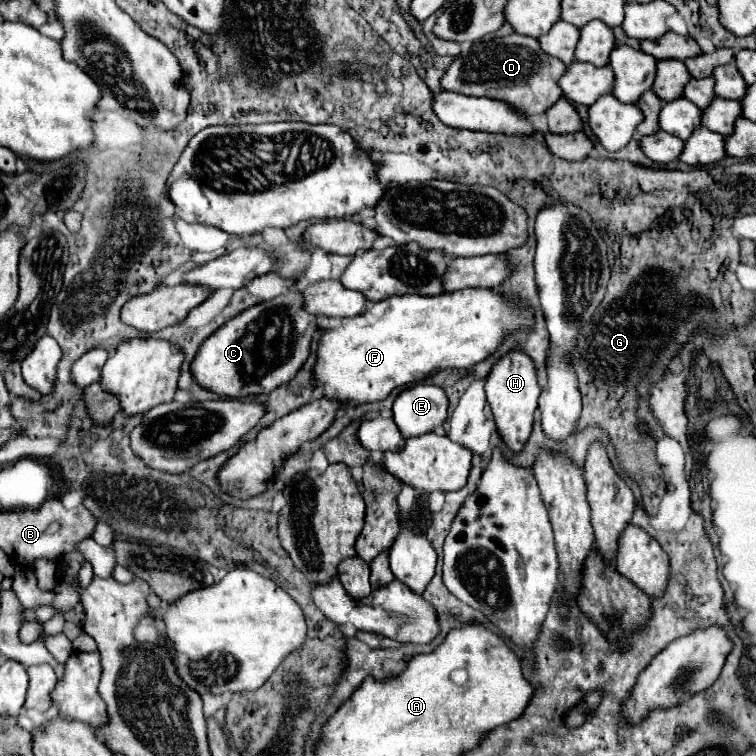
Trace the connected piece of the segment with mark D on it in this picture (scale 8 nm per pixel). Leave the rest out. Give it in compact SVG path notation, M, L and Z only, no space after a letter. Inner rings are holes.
M510 34L502 38L492 40L478 40L472 44L472 48L460 56L454 58L450 68L446 70L442 78L442 86L450 92L466 94L466 96L488 96L496 100L506 100L512 108L526 112L526 114L544 114L548 108L552 108L564 94L560 94L560 86L556 86L556 80L568 70L568 66L562 60L556 60L554 56L548 56L542 52L540 42L532 36L520 36Z

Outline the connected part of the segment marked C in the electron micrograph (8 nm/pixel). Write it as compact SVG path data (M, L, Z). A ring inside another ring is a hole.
M292 286L286 294L266 300L258 306L252 306L240 312L236 318L228 320L222 328L218 328L200 346L196 358L190 364L190 372L202 388L224 398L244 398L244 396L258 396L264 392L272 392L280 384L286 384L288 380L292 380L298 368L306 362L308 352L310 352L310 340L316 330L314 320L316 316L310 316L308 312L302 310L302 294L298 292L296 286Z

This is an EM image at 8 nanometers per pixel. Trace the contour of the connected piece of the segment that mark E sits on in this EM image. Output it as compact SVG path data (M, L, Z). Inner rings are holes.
M414 384L396 398L392 412L404 438L412 438L446 422L448 398L440 386Z

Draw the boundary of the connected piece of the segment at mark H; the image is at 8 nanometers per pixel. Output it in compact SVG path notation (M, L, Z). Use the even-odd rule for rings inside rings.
M510 350L506 356L502 356L490 370L488 382L486 382L486 400L492 406L496 428L502 436L502 440L514 450L520 452L530 436L532 422L534 422L534 410L538 406L540 386L536 378L536 364L524 350Z

